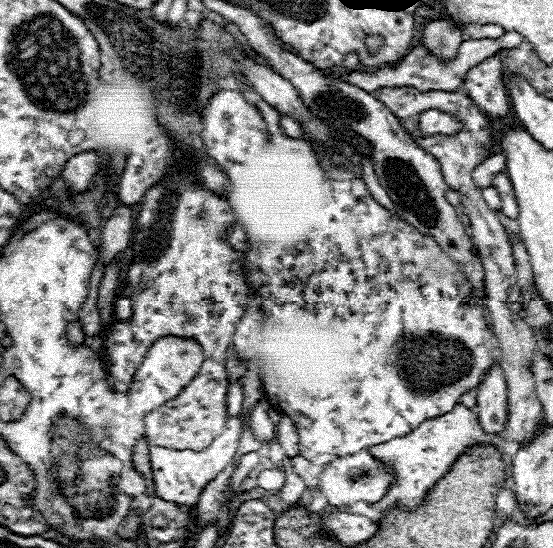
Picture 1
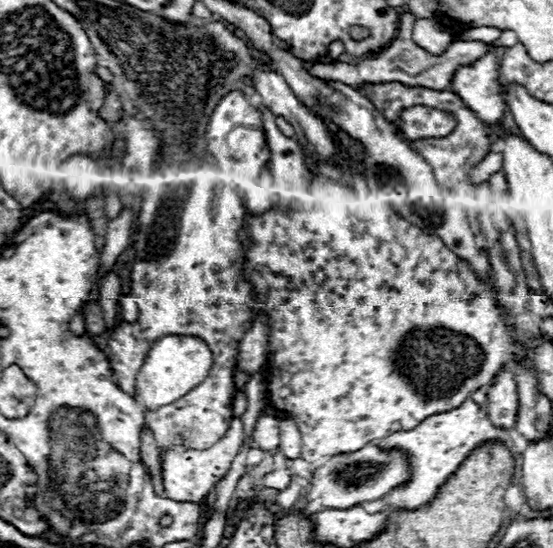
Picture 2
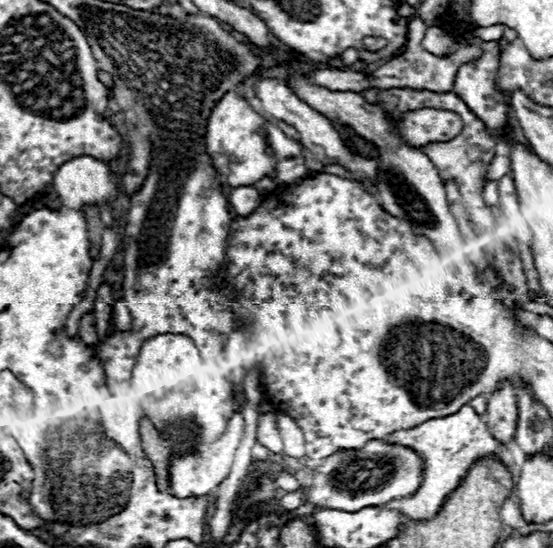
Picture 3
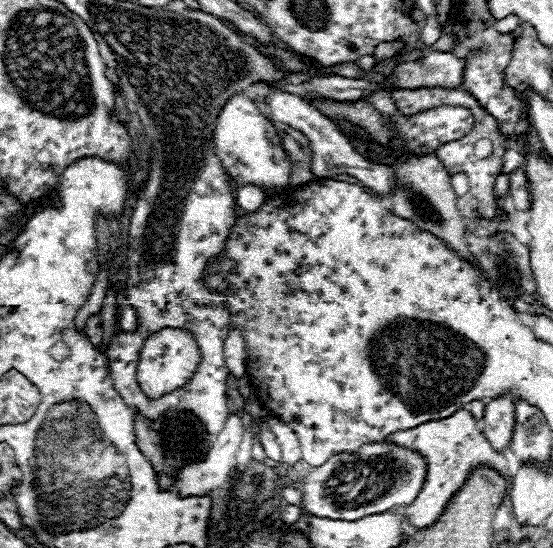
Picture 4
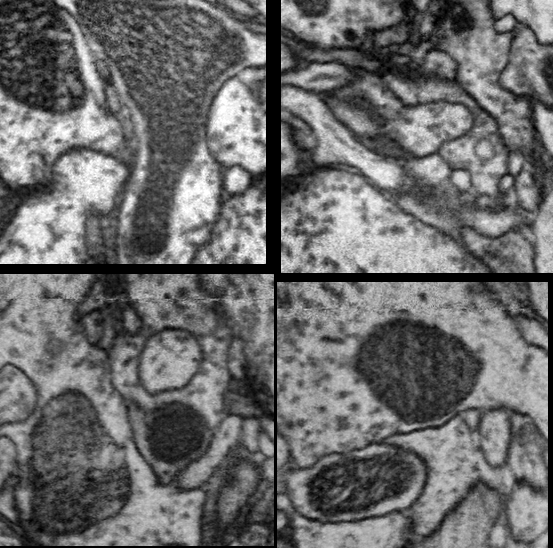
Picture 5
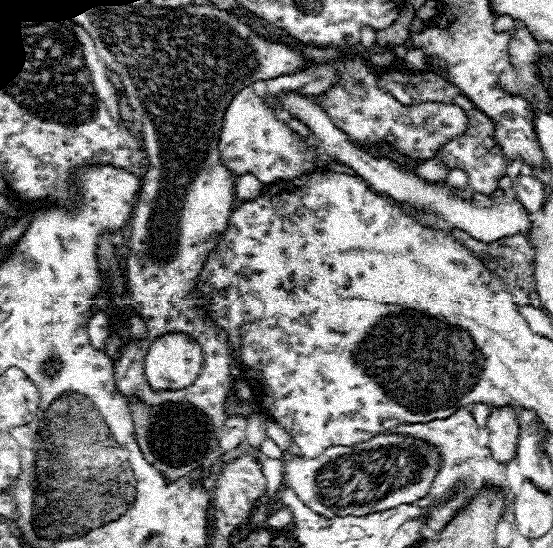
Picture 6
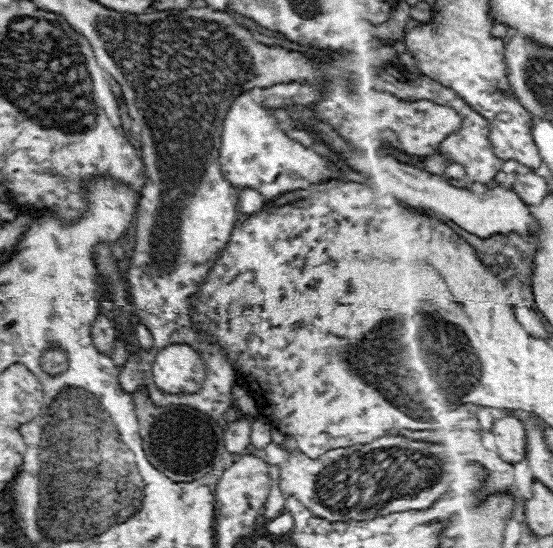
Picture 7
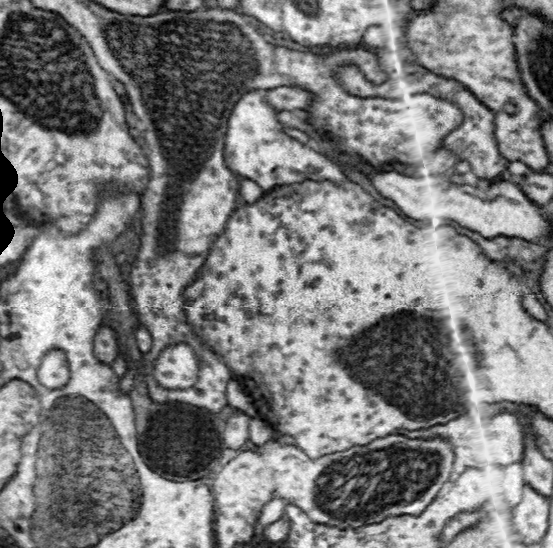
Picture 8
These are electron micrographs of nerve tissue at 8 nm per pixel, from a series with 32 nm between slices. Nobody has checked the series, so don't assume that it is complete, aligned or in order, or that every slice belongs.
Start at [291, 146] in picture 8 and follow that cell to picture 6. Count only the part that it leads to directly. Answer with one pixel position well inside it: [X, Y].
[251, 141]

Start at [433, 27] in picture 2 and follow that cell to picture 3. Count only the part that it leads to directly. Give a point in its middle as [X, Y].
[435, 41]

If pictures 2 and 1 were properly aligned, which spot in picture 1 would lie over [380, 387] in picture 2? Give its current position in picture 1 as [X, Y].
[371, 388]

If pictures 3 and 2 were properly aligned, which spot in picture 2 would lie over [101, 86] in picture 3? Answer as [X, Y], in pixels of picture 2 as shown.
[101, 82]

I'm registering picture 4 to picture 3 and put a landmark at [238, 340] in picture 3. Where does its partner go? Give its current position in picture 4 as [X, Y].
[237, 332]

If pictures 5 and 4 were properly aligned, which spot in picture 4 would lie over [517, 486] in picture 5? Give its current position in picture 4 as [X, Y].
[522, 475]

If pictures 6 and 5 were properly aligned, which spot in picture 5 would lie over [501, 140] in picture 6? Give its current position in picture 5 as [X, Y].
[505, 138]

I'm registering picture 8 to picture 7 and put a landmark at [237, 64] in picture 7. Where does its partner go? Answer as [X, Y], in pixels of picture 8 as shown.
[245, 65]

